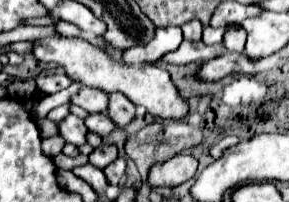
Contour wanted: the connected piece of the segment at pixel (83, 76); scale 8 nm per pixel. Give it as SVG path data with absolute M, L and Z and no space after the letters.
M47 36L47 38L39 38L33 40L33 48L31 54L39 60L39 62L53 62L59 68L65 70L65 74L73 80L73 82L81 82L83 86L93 86L99 88L107 94L111 92L121 92L125 94L135 106L145 106L147 112L151 112L153 116L159 118L183 118L187 114L187 102L177 94L177 88L173 86L169 74L155 66L155 64L123 64L119 60L115 60L103 46L99 44L91 44L83 38L65 38L65 36Z

